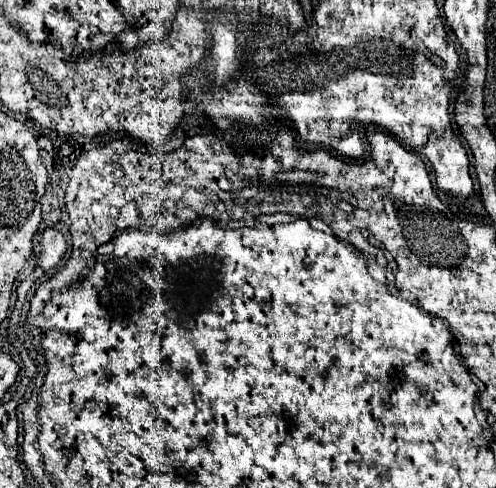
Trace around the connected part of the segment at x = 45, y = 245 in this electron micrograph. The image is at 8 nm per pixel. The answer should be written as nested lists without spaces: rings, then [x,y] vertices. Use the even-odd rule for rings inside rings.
[[[46,229],[44,233],[40,233],[38,267],[42,267],[44,271],[54,269],[64,253],[66,253],[66,241],[58,229]]]

